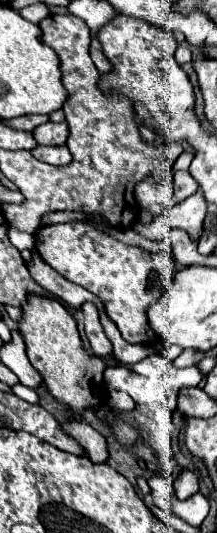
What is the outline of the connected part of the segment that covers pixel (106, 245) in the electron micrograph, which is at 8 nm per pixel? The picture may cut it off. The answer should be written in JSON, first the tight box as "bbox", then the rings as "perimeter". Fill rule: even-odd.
{"bbox":[34,223,176,345],"perimeter":[[[88,223],[44,225],[34,233],[40,257],[72,283],[92,291],[102,303],[108,319],[118,327],[128,343],[152,345],[156,335],[148,325],[146,311],[172,285],[176,261],[164,253],[148,253],[142,247],[124,245],[122,241],[98,231]]]}

